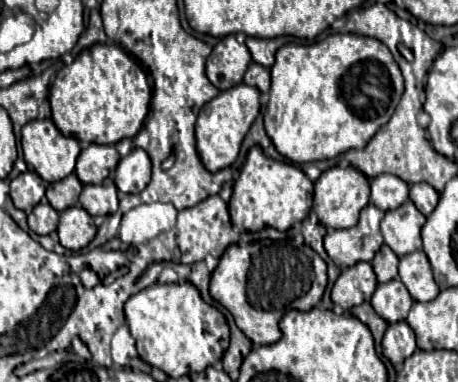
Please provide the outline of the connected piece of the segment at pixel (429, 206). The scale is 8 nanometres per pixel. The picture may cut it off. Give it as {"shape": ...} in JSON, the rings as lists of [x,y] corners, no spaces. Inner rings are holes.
{"shape":[[[417,182],[417,184],[413,184],[411,190],[409,190],[409,198],[411,198],[413,204],[417,206],[417,210],[427,216],[427,214],[431,214],[433,208],[437,206],[437,202],[439,202],[439,192],[437,192],[431,184],[427,184],[427,182]]]}

